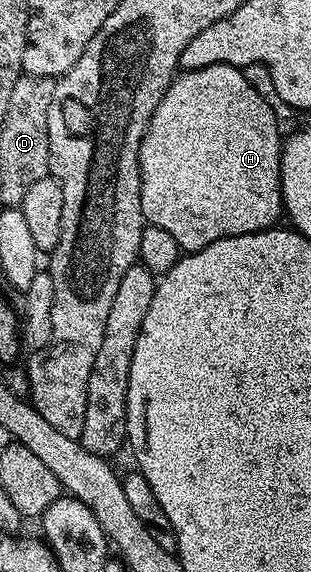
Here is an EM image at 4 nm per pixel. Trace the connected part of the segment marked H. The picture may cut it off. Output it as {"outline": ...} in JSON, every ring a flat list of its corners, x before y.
{"outline":[[208,65,202,69,190,69,182,72,180,75,174,76,173,82,169,84,169,89,163,95,163,99,155,107,155,111,151,115,149,120,149,126,145,128,145,134,141,140,141,146,139,147,139,163,141,164,141,213,144,215,148,224,154,225,155,227,163,227,163,231,167,231,173,238,175,243,179,243,179,247,185,253,194,253,199,251,203,247,207,247,211,243,215,243,219,239,227,239,228,237,238,237,244,233,258,233,264,229,274,228,278,224,277,220,282,220,283,217,283,206,281,203,281,147,283,144,283,133,280,133,279,122,277,116,273,114,273,109,263,99,263,95,259,95,259,91,252,85,250,81,245,78,244,72,236,65]]}

